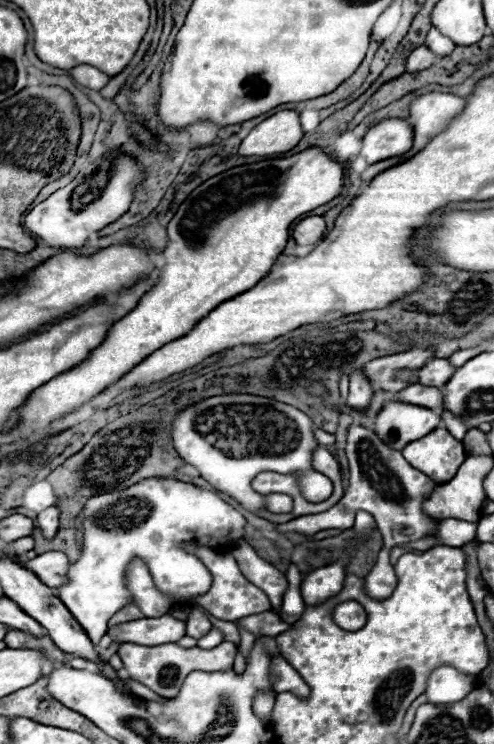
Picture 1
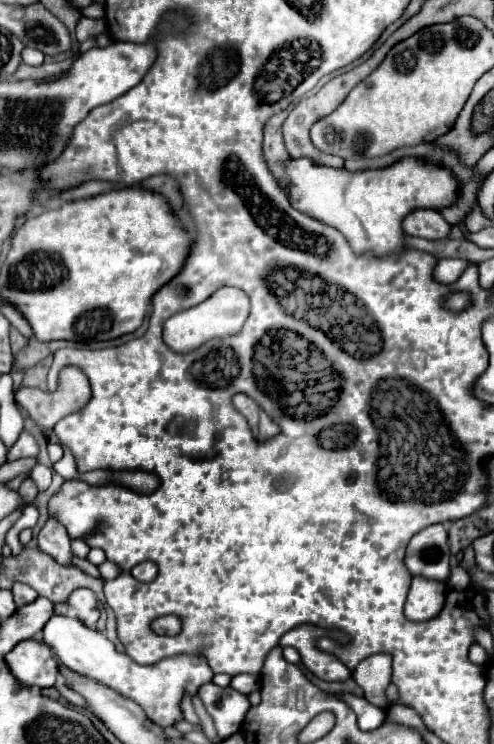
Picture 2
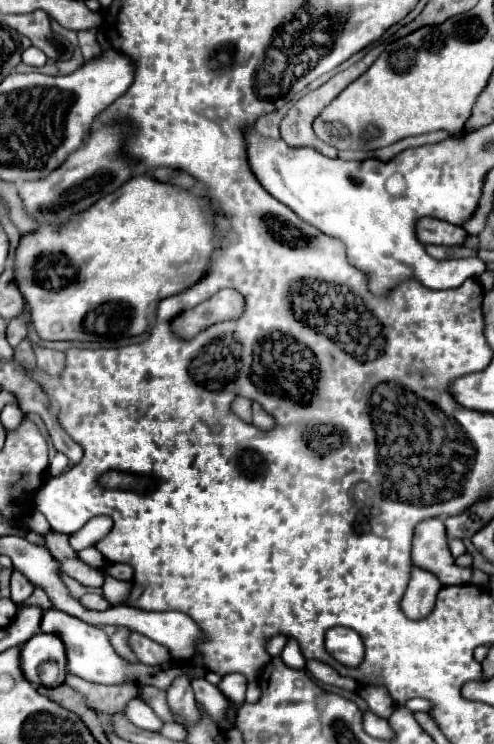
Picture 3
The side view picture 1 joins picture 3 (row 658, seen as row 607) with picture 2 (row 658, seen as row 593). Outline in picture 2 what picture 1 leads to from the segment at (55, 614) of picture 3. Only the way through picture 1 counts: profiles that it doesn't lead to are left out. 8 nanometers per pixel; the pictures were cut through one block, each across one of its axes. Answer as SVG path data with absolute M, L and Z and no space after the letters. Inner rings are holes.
M52 616L44 630L46 630L44 642L50 646L58 662L138 702L148 714L148 718L162 728L174 726L176 722L184 720L180 700L184 696L196 696L200 684L208 684L214 678L214 672L210 672L210 666L206 664L204 656L168 656L158 660L156 664L140 666L126 654L118 652L102 632L86 628L78 618Z

